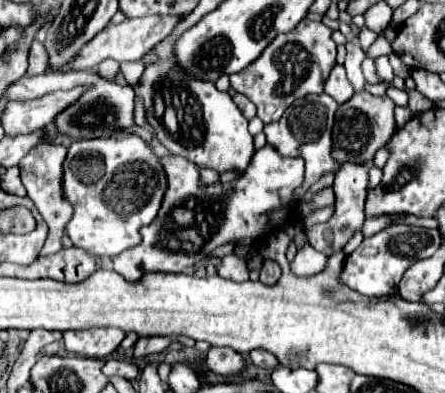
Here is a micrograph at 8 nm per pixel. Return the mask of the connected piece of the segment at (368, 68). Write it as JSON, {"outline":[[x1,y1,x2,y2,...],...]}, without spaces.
{"outline":[[365,58,365,60,363,60,363,64,361,64,361,68,363,68,363,76,365,76,365,80,367,80,367,82,371,82,371,84,381,82,381,78,377,76,377,70,375,70,375,60]]}

